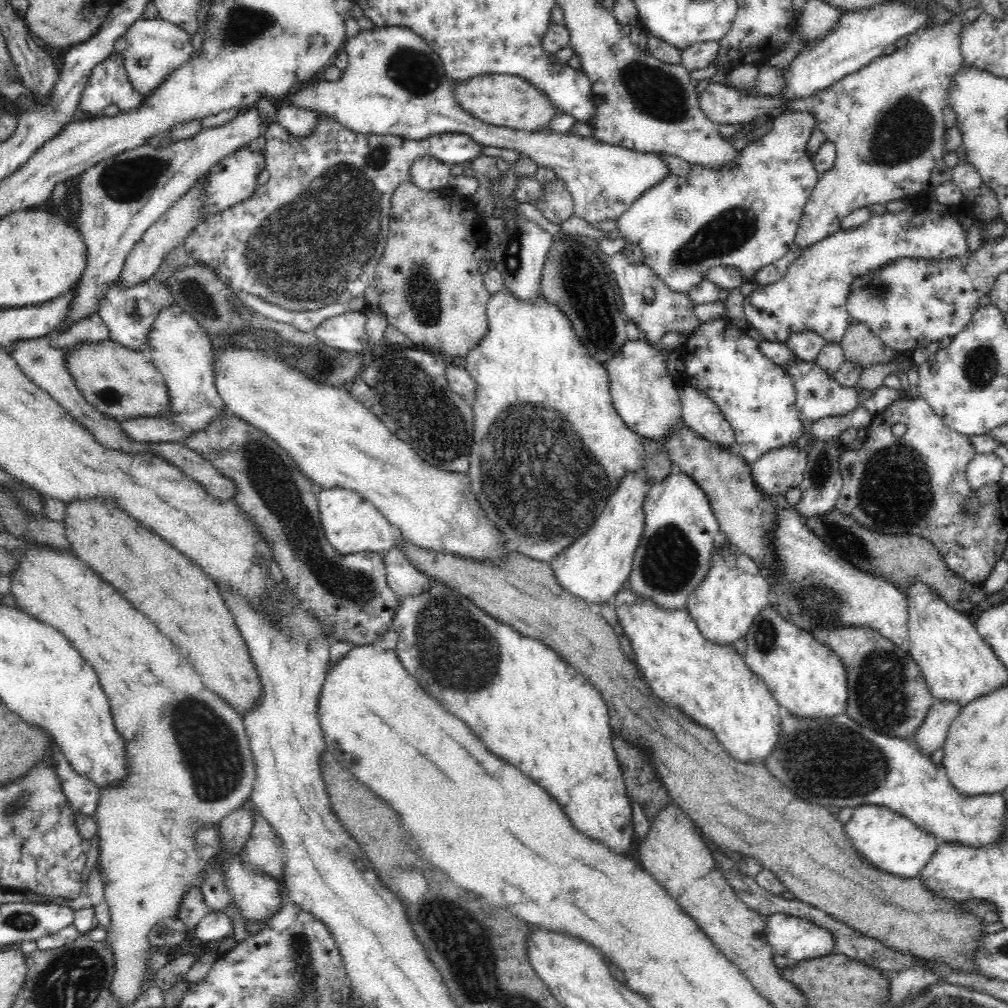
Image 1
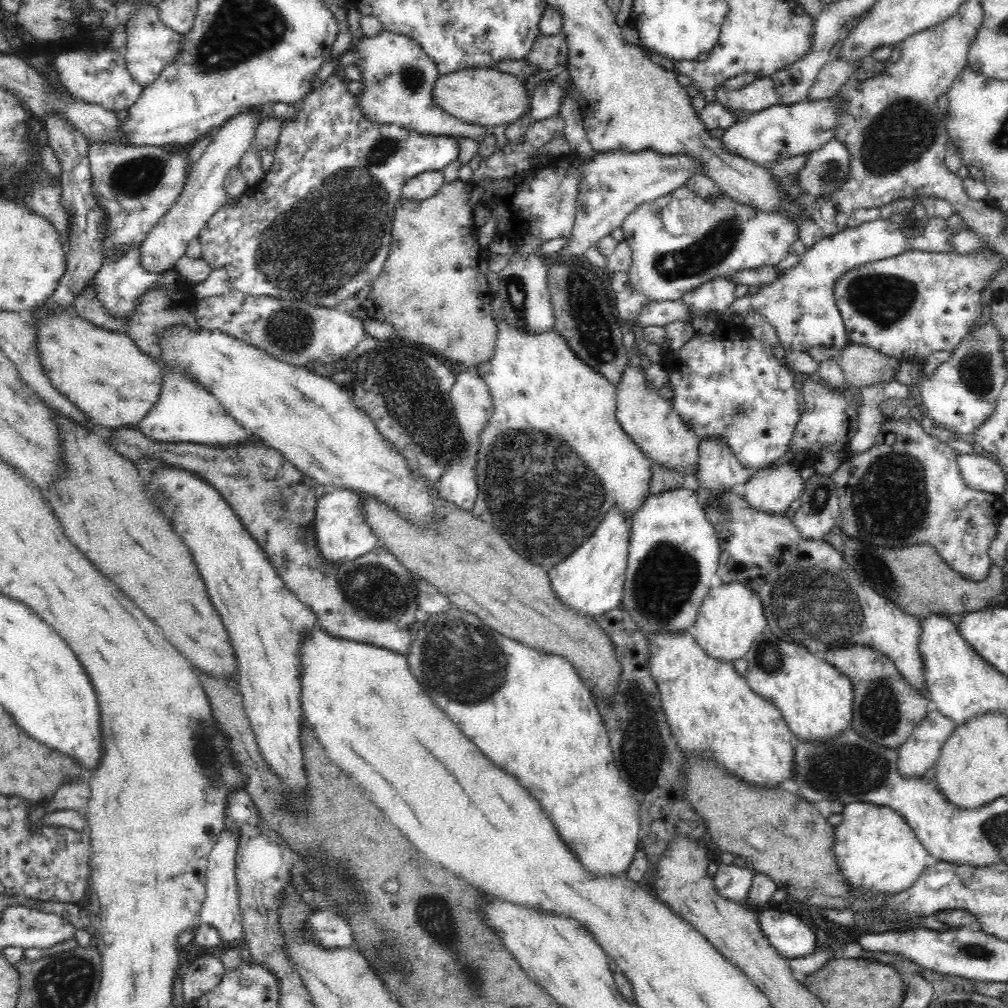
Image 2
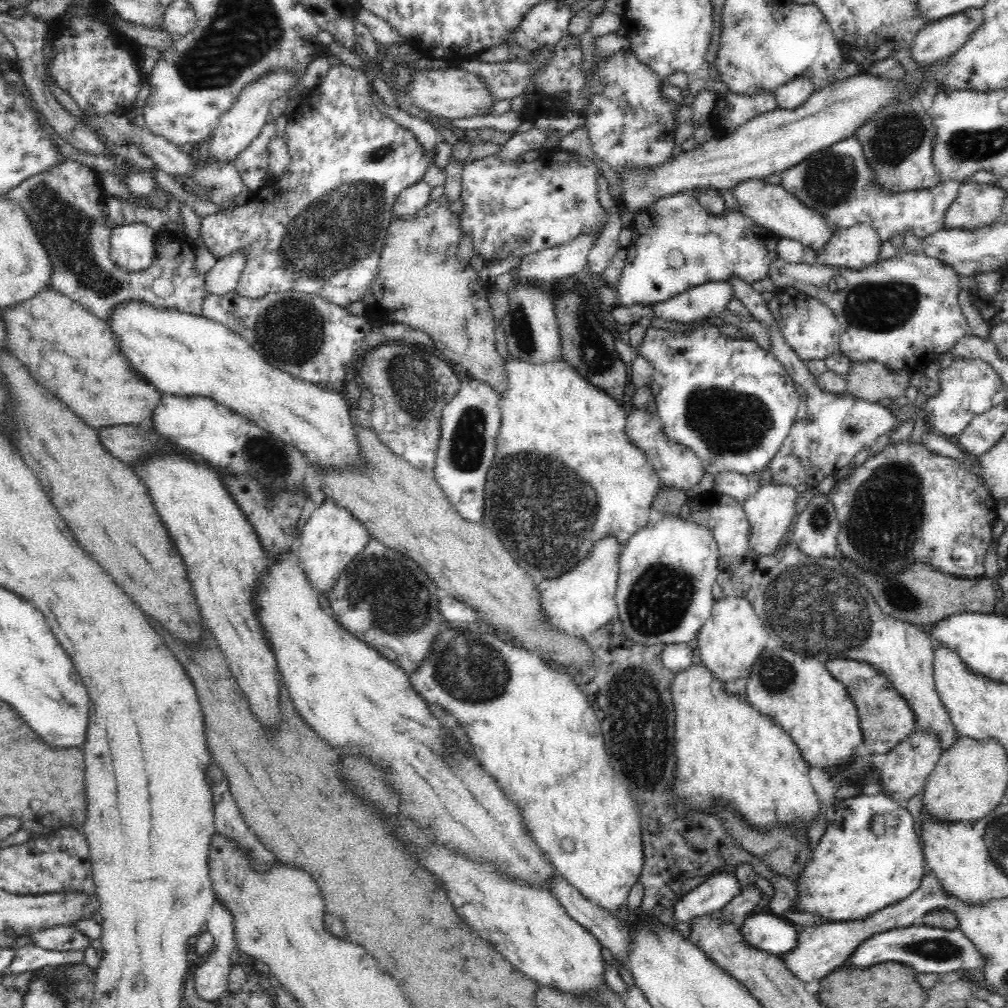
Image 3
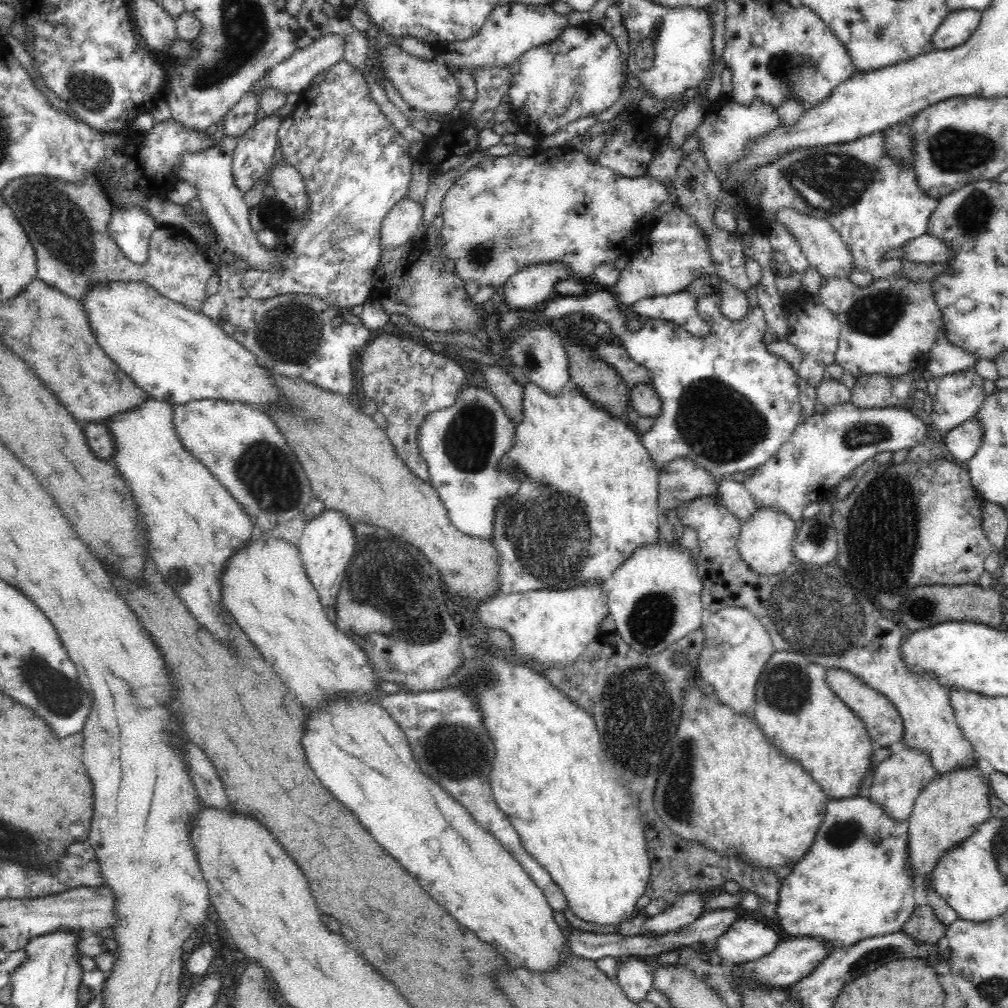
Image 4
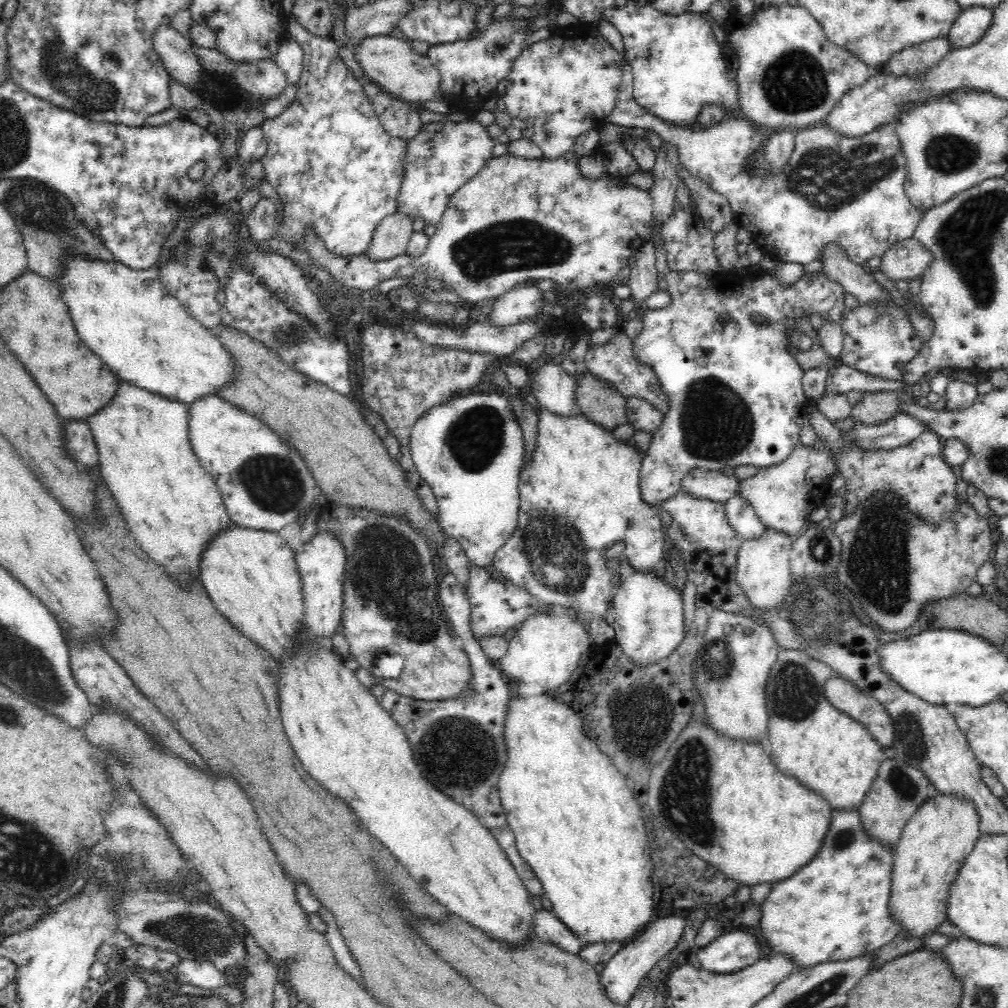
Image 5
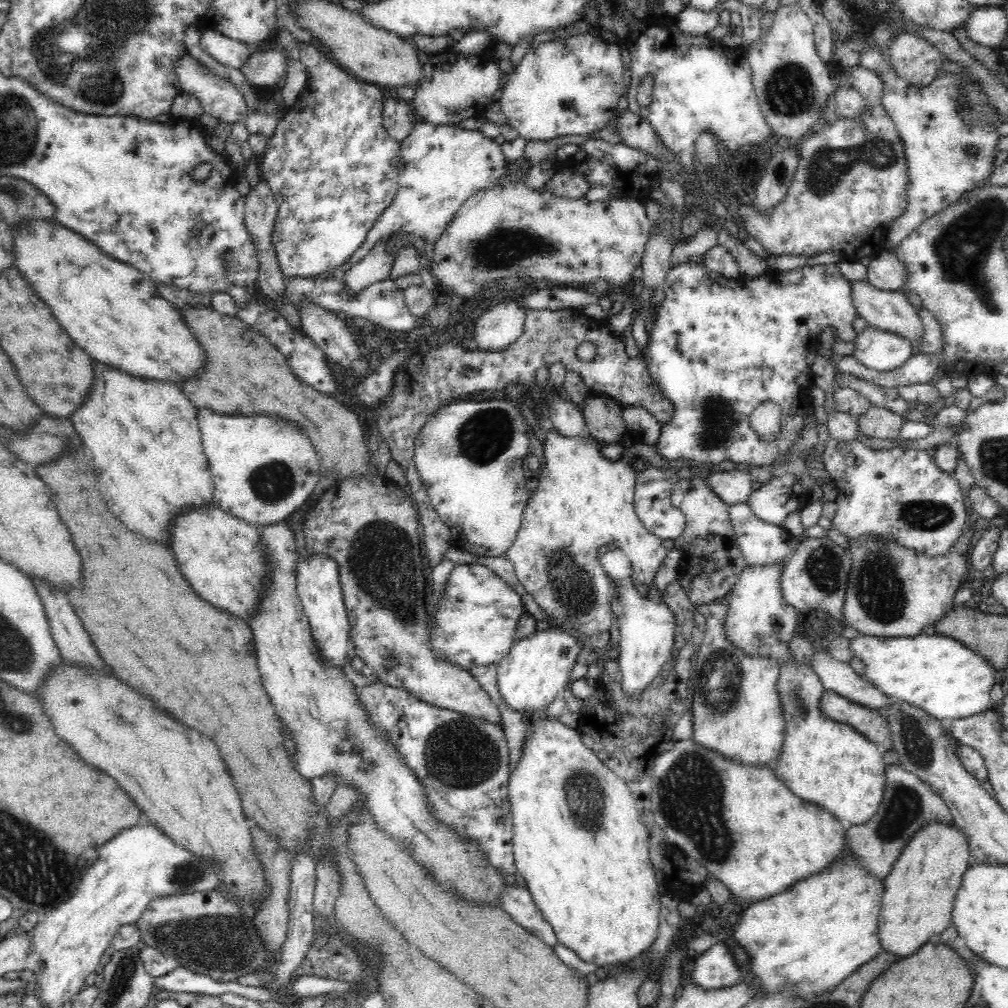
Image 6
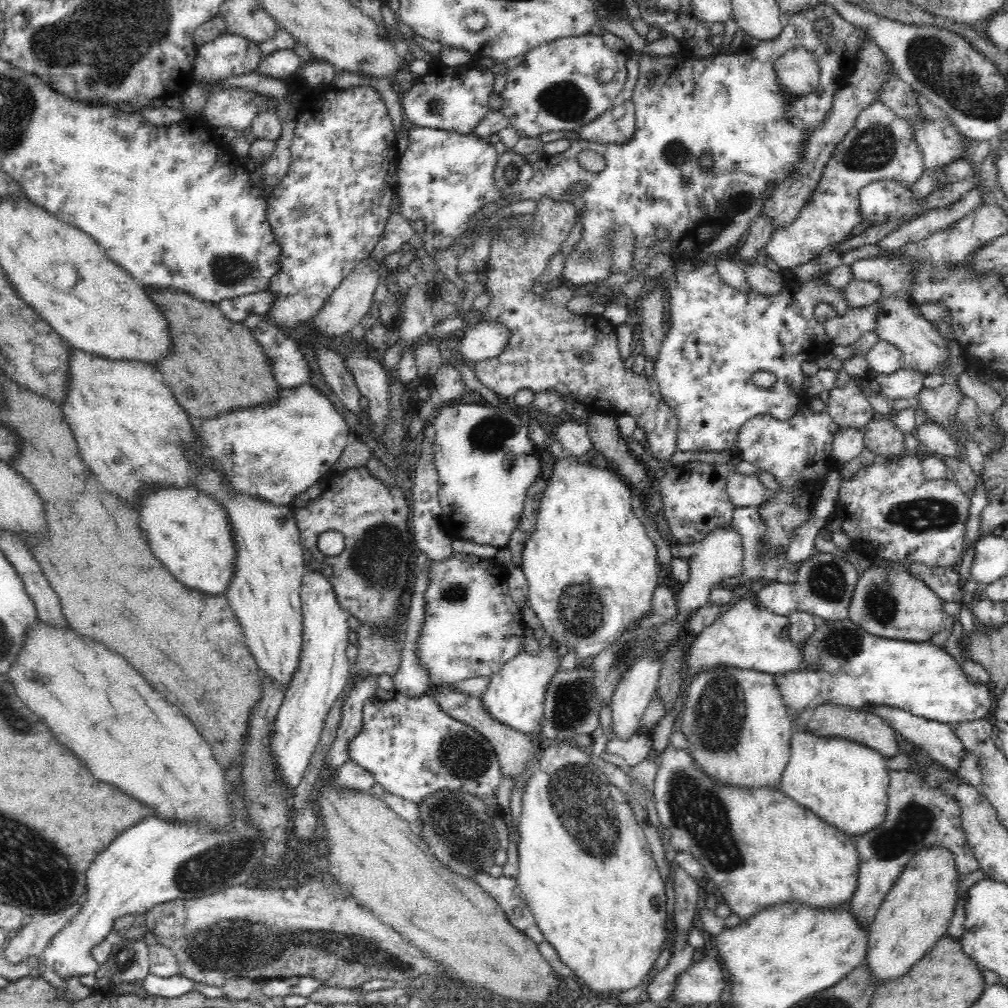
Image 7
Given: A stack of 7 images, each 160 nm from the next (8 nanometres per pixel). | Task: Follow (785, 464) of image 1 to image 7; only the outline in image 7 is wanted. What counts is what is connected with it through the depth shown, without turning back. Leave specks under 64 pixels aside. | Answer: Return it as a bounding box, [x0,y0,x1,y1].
[684,597,964,769]

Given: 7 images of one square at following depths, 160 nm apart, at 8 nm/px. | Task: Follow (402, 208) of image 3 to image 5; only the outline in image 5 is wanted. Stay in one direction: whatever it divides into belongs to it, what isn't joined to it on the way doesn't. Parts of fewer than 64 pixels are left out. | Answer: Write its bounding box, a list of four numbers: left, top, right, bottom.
[364,213,412,261]

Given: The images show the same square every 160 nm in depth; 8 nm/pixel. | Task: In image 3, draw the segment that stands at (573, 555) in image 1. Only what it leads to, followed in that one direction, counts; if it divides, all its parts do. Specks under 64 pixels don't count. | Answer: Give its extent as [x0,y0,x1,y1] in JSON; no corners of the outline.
[535,536,621,641]

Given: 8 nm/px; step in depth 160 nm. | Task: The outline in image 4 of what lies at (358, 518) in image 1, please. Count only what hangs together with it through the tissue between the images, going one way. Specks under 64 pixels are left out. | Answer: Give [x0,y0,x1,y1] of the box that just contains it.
[296,509,355,608]

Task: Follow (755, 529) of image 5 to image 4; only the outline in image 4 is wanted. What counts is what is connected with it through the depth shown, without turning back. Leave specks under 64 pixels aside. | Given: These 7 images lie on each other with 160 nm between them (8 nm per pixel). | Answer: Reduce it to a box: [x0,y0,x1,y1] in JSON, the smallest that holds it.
[719,477,756,524]

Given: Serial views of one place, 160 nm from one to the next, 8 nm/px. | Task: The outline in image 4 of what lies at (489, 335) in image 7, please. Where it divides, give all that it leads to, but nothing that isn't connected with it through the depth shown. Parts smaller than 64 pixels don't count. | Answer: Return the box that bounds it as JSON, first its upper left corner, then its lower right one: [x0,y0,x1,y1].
[503,263,569,311]

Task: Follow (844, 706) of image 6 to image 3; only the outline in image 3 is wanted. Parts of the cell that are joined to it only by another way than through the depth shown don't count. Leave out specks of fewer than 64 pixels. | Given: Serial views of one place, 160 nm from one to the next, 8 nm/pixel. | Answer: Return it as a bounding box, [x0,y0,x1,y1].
[824,659,914,755]

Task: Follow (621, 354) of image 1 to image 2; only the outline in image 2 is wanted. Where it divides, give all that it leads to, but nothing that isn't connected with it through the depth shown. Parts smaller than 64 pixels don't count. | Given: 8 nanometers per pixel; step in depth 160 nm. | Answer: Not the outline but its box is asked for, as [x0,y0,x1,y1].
[615,351,699,476]

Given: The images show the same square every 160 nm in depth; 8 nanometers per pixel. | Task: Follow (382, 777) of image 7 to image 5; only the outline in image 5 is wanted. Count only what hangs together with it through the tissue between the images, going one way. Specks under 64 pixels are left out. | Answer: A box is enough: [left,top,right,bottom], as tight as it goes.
[368,572,544,896]

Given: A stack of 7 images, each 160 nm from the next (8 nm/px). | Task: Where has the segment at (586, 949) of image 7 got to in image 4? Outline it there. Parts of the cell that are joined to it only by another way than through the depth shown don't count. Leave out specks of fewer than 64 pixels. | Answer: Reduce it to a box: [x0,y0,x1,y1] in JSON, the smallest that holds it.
[445,647,651,926]

